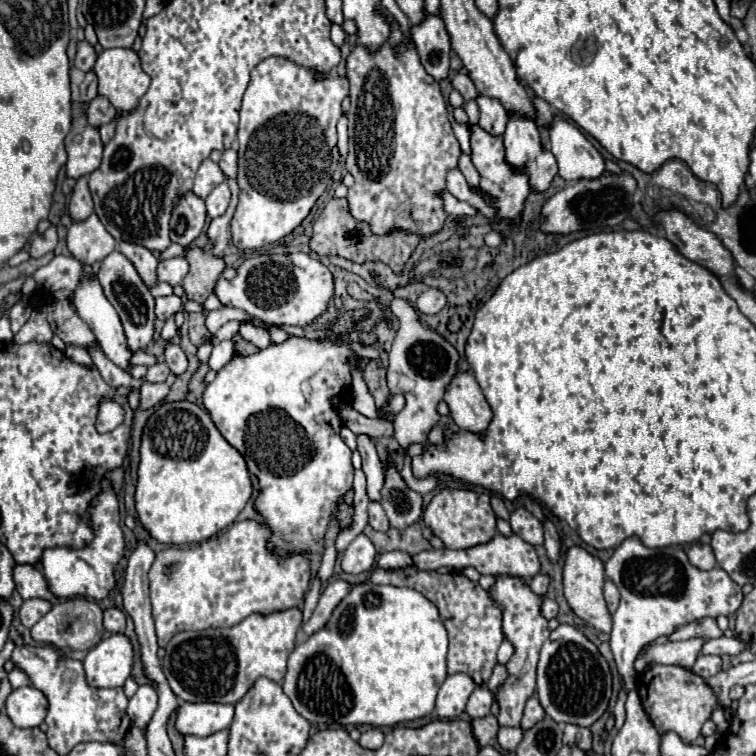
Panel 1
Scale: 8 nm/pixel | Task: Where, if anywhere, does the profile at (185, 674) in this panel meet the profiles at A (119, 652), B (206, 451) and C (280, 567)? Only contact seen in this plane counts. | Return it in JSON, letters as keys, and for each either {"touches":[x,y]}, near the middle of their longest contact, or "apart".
{"A":"apart","B":"apart","C":{"touches":[232,625]}}

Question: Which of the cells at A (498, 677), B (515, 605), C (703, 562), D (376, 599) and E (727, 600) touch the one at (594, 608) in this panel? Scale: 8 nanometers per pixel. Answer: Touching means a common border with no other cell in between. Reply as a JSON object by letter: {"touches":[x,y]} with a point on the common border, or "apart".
{"A":"apart","B":"apart","C":"apart","D":"apart","E":{"touches":[612,623]}}

